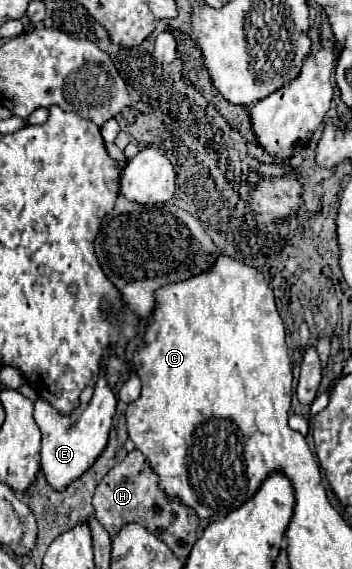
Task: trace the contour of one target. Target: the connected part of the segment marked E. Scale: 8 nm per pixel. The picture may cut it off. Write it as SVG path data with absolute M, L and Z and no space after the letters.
M101 375L95 385L95 395L89 403L81 403L71 415L61 415L57 409L47 405L47 401L35 401L35 423L41 429L41 471L47 483L55 491L65 491L67 485L79 479L103 453L107 447L113 413L115 413L115 393L107 387L105 377Z

